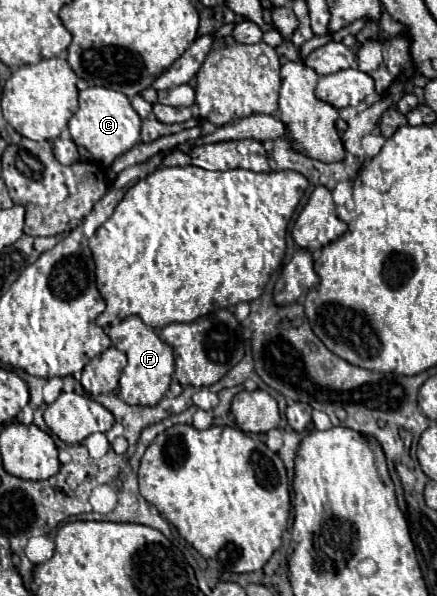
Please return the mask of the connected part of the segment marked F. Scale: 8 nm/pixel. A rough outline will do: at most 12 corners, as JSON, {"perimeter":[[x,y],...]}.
{"perimeter":[[138,316],[108,330],[128,356],[120,394],[154,406],[168,390],[174,352]]}

